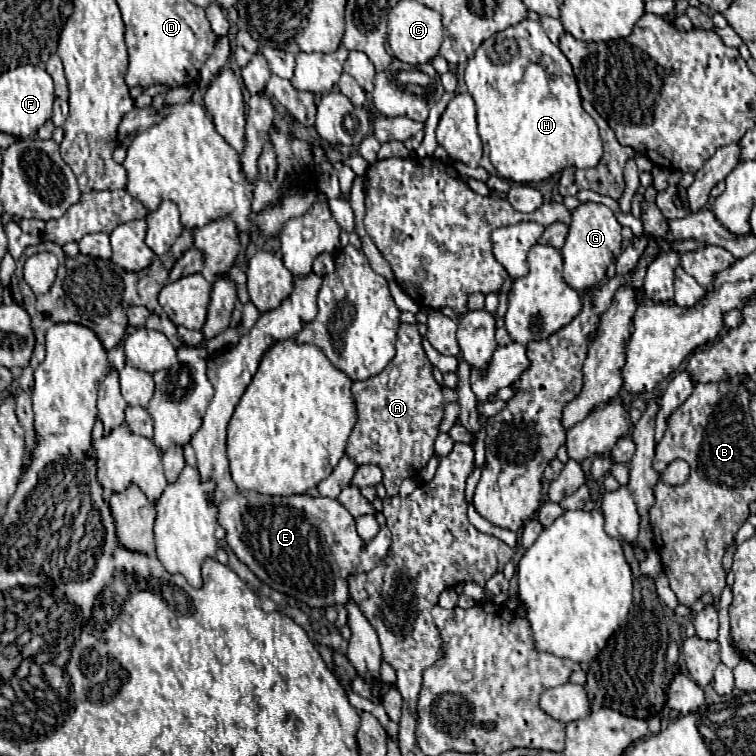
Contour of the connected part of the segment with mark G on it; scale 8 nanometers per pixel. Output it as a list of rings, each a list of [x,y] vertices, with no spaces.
[[[596,202],[580,204],[572,212],[572,222],[570,222],[570,230],[566,236],[566,244],[560,250],[564,258],[564,270],[562,270],[564,282],[578,292],[592,288],[596,282],[600,282],[608,266],[620,254],[620,244],[622,244],[620,232],[622,232],[622,226],[610,208],[606,208],[604,204],[596,204]]]

